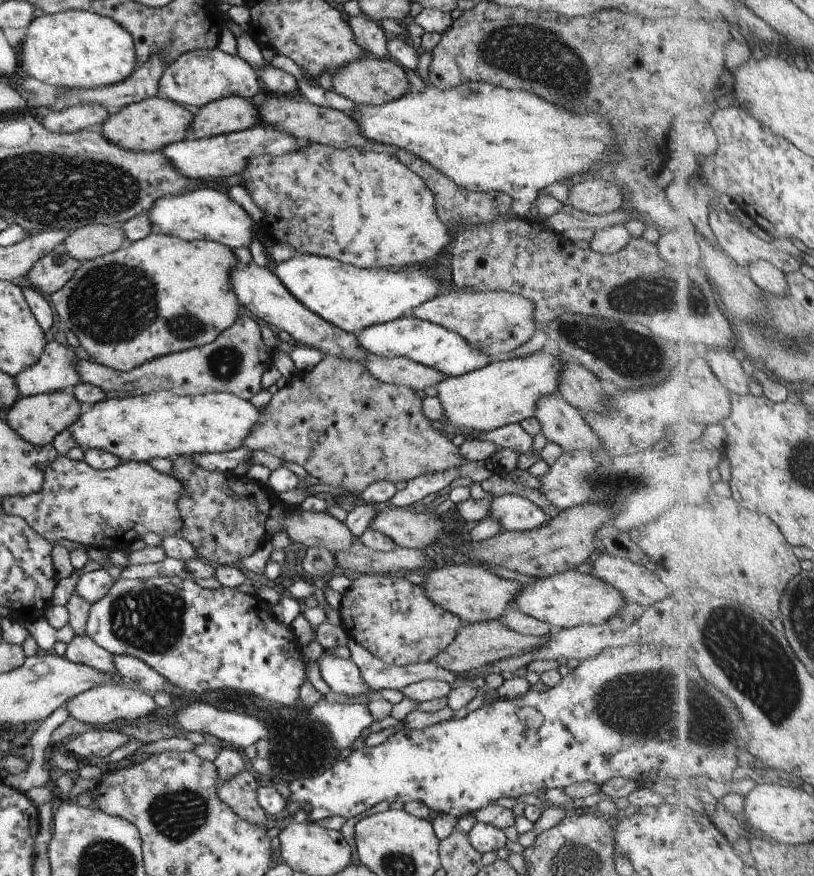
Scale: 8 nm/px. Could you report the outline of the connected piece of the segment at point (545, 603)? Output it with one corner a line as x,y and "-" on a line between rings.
576,570
549,575
529,586
523,586
513,599
514,608
561,629
605,623
621,606
628,604
624,602
622,594
610,584
600,581
600,578
591,573
579,573

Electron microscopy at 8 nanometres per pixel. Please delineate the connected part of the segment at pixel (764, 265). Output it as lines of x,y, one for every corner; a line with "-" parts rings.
761,259
747,268
750,270
751,278
753,278
755,284
768,294
779,298
789,296
788,278
772,262

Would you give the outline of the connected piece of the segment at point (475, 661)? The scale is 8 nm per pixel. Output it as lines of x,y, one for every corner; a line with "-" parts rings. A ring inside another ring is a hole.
499,620
483,621
482,623
468,624
458,630
455,638
439,654
431,660
434,665
456,675
477,671
487,665
495,664
501,659
516,657
525,653
537,651
550,640
550,633
543,636
520,635
515,631
506,629

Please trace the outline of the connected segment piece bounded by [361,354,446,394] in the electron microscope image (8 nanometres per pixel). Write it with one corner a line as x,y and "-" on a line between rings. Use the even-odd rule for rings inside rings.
369,355
361,361
371,376
387,384
401,385
422,393
427,386
436,386
446,376
424,364
414,363
405,357

